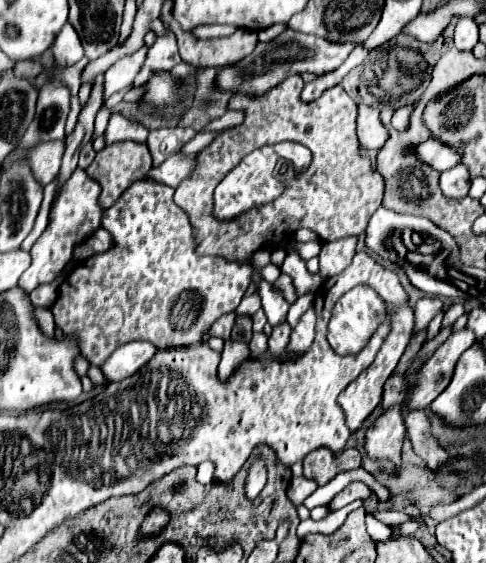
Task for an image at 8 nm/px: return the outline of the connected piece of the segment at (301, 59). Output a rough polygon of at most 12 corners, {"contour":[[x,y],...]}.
{"contour":[[284,30],[224,66],[216,88],[262,96],[336,70],[356,46]]}

